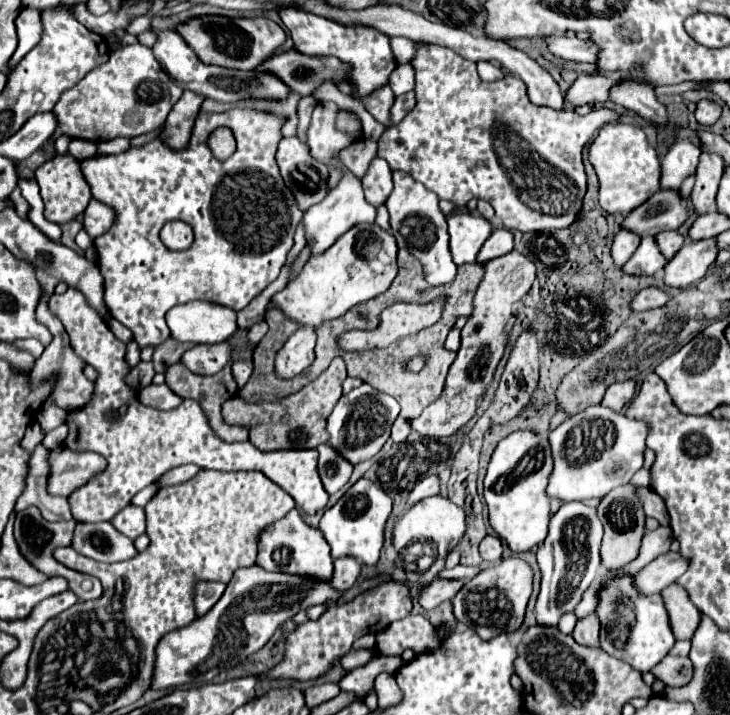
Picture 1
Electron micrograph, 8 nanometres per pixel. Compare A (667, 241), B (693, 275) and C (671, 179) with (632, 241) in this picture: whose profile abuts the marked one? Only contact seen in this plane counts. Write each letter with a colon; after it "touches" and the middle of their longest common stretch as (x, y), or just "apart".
A: apart
B: apart
C: apart

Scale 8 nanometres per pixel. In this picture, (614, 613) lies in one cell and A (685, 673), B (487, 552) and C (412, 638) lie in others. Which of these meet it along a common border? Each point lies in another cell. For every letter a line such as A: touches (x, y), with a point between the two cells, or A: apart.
A: touches (658, 663)
B: apart
C: apart

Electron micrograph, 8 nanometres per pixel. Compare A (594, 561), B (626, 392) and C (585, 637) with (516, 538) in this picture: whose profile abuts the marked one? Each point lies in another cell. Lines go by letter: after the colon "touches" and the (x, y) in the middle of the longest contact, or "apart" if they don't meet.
A: touches (548, 525)
B: apart
C: apart

